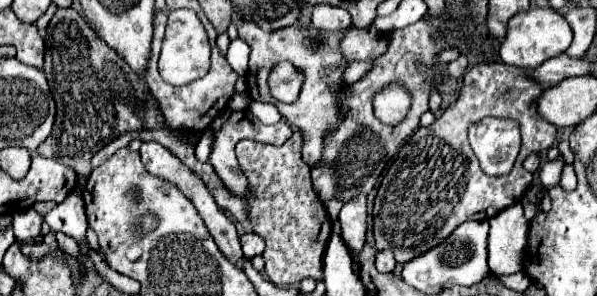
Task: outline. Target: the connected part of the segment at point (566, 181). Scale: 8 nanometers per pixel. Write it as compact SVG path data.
M564 165L560 185L562 185L566 191L574 191L574 189L576 189L578 179L576 179L576 173L574 173L574 167L572 167L572 165Z

